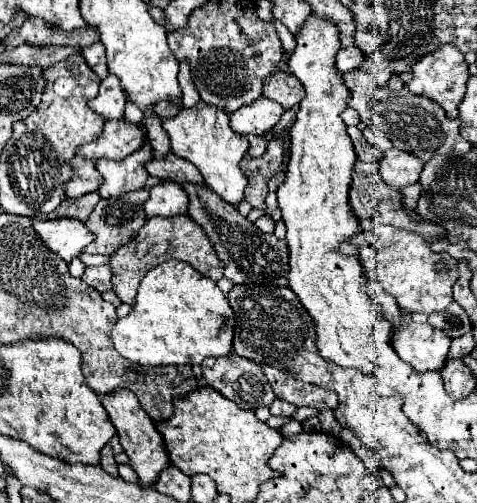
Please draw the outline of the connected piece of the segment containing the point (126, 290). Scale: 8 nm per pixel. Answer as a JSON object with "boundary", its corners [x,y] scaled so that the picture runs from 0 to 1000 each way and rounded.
{"boundary":[[[365,427],[365,431],[319,431],[306,439],[298,459],[264,483],[264,491],[252,491],[231,507],[231,535],[235,535],[235,567],[239,583],[252,590],[256,602],[277,606],[294,555],[327,527],[344,523],[348,515],[377,515],[398,523],[407,535],[415,535],[423,547],[432,547],[444,559],[465,555],[470,523],[457,515],[440,475],[423,459],[415,443],[407,443],[394,427]]]}

